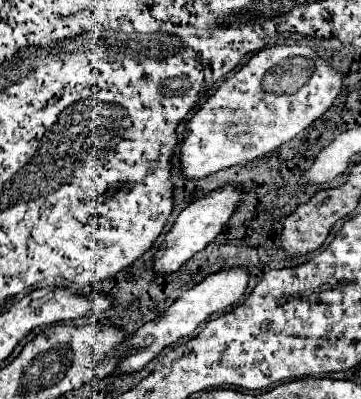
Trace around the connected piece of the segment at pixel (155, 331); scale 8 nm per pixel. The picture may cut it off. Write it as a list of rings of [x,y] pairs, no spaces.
[[[245,266],[223,268],[223,270],[215,272],[215,274],[205,276],[197,286],[189,288],[187,292],[183,292],[183,294],[171,304],[171,308],[165,310],[163,316],[159,316],[157,320],[151,320],[151,322],[143,324],[143,326],[127,340],[127,346],[135,346],[135,348],[139,348],[139,352],[137,352],[137,354],[131,354],[131,356],[127,356],[127,358],[123,358],[123,360],[119,362],[117,372],[119,372],[119,374],[129,374],[129,372],[143,370],[163,348],[175,344],[177,340],[189,338],[189,336],[199,328],[199,324],[203,324],[211,314],[233,308],[233,306],[241,300],[241,296],[245,294],[247,284],[249,284],[249,274],[247,274],[247,268],[245,268]]]

